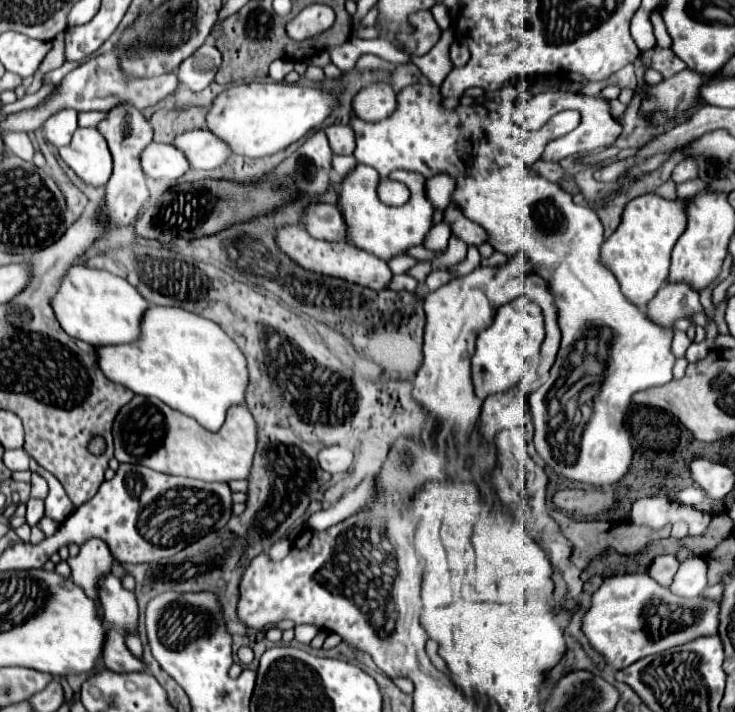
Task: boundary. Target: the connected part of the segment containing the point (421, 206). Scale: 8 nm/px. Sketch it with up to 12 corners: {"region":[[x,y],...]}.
{"region":[[359,164],[339,194],[351,242],[383,260],[421,246],[433,226],[425,176],[393,170],[411,198],[385,206]]}

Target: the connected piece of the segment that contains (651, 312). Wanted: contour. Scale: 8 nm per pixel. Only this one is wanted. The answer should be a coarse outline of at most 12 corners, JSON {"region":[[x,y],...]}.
{"region":[[685,282],[663,286],[645,314],[663,328],[679,318],[707,328],[699,294]]}

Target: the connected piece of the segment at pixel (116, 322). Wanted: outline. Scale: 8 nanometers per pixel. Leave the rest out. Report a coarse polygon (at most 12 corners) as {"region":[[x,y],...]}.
{"region":[[71,266],[53,310],[95,348],[141,338],[149,302],[125,278]]}

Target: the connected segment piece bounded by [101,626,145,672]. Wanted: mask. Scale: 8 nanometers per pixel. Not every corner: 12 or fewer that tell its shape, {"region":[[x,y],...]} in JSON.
{"region":[[107,628],[101,660],[113,672],[145,672],[121,630]]}

